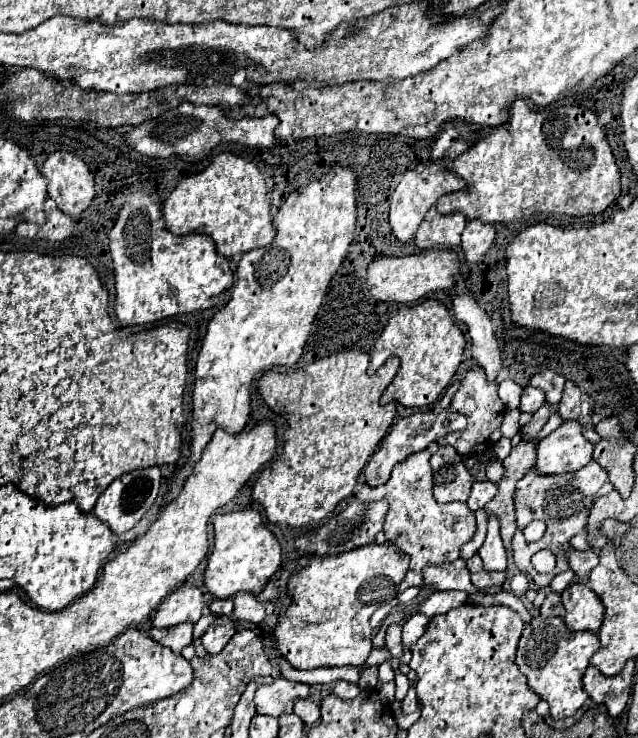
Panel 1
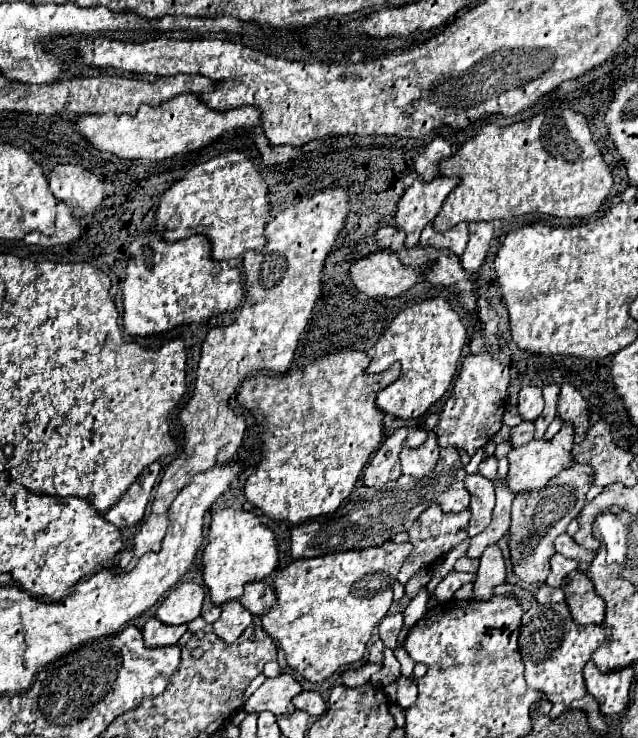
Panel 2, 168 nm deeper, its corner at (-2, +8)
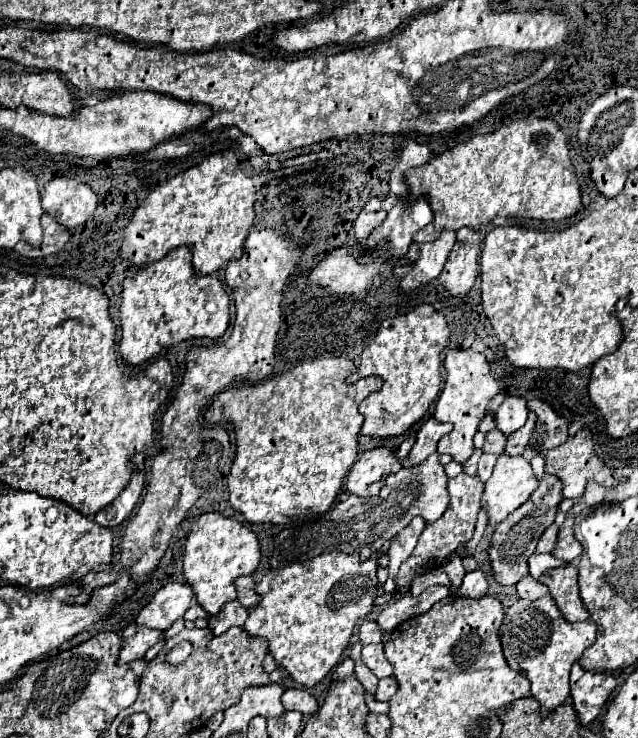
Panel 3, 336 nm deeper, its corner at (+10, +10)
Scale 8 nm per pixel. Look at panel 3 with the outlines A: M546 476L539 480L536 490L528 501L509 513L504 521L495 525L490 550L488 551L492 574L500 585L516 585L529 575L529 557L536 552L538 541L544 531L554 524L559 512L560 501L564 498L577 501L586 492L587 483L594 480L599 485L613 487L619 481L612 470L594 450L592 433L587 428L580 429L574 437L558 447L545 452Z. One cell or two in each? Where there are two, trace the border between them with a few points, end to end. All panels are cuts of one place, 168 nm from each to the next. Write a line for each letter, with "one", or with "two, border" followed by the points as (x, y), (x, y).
A: two, border (547, 474), (553, 474), (560, 481), (561, 493), (565, 497)

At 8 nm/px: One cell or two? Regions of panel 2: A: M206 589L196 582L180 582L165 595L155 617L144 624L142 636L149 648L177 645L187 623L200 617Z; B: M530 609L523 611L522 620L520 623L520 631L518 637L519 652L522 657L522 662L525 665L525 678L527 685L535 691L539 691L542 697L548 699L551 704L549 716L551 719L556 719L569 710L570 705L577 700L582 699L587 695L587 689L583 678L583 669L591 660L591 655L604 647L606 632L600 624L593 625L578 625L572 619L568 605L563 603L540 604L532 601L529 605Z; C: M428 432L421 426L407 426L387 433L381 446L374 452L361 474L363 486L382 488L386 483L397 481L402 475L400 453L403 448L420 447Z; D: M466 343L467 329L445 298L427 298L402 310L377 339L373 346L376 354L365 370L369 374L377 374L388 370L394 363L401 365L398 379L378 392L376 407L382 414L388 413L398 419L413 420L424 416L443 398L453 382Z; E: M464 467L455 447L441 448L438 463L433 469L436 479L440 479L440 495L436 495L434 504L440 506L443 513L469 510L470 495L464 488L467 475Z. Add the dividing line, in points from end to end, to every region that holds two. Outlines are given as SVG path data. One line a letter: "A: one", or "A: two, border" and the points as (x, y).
A: two, border (155, 617), (166, 624), (186, 624)
B: one
C: one
D: one
E: one

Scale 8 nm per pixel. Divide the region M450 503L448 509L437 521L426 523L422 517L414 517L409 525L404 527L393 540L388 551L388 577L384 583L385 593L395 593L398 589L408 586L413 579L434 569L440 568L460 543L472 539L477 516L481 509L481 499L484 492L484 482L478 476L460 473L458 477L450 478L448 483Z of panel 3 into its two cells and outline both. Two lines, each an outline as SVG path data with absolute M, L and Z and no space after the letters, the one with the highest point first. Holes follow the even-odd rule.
M460 473L458 477L450 478L448 483L448 494L450 503L448 509L437 521L429 523L424 527L419 537L418 544L410 556L400 565L395 583L398 589L408 586L413 579L424 575L434 569L440 568L460 543L472 539L477 516L481 509L481 499L484 492L484 482L478 476L471 476L467 473Z
M414 517L414 519L410 521L409 525L404 527L404 529L402 529L402 531L400 531L400 533L391 540L391 545L388 551L387 566L389 574L383 587L386 594L397 592L395 579L399 571L399 567L416 548L419 537L426 525L426 520L422 517Z

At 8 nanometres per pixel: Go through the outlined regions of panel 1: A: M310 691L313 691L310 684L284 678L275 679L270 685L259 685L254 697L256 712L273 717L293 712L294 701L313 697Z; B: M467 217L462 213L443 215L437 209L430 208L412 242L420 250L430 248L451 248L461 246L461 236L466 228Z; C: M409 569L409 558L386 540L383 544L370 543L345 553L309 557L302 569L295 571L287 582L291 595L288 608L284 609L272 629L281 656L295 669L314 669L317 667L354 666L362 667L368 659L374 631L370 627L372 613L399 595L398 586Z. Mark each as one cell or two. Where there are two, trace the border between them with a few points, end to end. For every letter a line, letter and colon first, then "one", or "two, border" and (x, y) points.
A: one
B: one
C: one

